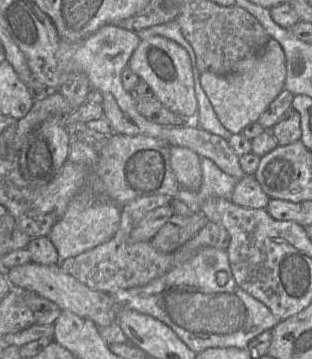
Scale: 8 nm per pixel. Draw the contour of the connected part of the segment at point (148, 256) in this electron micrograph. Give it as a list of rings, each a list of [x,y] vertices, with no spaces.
[[[165,195],[145,196],[136,198],[120,206],[120,225],[114,237],[91,250],[59,263],[60,268],[92,290],[114,294],[119,290],[142,287],[163,276],[171,268],[185,262],[197,251],[205,247],[226,250],[230,243],[227,230],[216,223],[207,222],[205,226],[190,240],[172,253],[163,253],[155,249],[149,242],[133,243],[130,240],[132,230],[150,211],[170,203]]]

